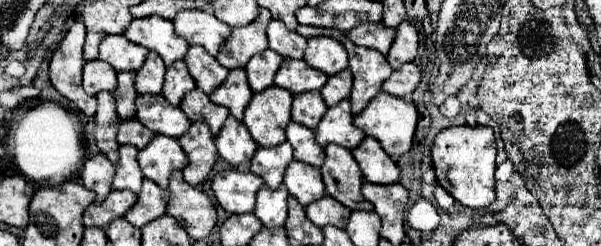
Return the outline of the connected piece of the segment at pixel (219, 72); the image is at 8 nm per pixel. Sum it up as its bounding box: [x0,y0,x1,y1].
[185,46,229,94]

